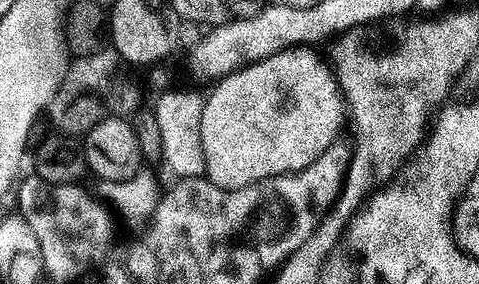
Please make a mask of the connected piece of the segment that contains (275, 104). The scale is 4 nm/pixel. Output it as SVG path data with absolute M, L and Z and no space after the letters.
M291 48L281 50L272 56L268 56L259 62L251 62L249 66L233 69L230 73L222 78L214 86L211 94L205 95L206 103L204 112L200 116L200 144L204 144L204 162L206 164L205 175L212 184L216 184L225 190L235 190L251 186L253 182L259 182L265 178L276 178L281 174L295 174L298 170L308 168L310 164L316 161L328 148L339 141L338 133L342 130L342 122L347 121L348 111L344 105L342 89L338 87L338 79L334 77L333 69L325 61L321 62L310 48Z

